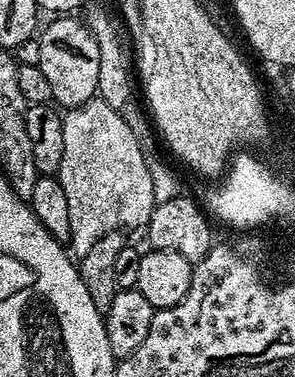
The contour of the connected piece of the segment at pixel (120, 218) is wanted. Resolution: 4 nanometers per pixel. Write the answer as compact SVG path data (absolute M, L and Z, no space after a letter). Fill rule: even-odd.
M98 96L85 104L68 109L62 115L65 152L61 156L57 175L61 188L65 188L65 200L69 200L69 224L71 225L70 249L82 256L101 240L101 236L126 231L126 226L146 227L157 205L153 196L153 180L149 168L145 168L145 156L133 128L123 119L120 111L109 108Z

